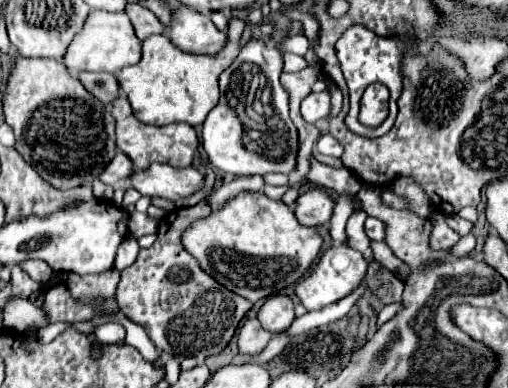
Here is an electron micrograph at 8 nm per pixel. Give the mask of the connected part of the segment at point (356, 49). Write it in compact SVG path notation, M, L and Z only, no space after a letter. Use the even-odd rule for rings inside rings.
M353 25L345 31L345 35L339 37L337 45L337 57L341 61L341 70L345 75L345 81L347 81L347 87L349 87L349 97L351 97L351 111L345 119L347 127L357 133L357 135L365 135L365 137L381 137L385 135L393 123L395 123L395 115L397 115L397 99L401 95L401 87L403 87L403 75L401 75L401 59L403 55L409 51L403 43L399 41L393 41L393 39L387 39L387 37L379 37L373 31L368 30L363 25ZM371 83L383 83L389 93L391 93L391 99L389 99L389 115L387 119L379 125L379 127L365 127L359 123L359 103L361 103L361 95L363 91L367 89L367 85Z

